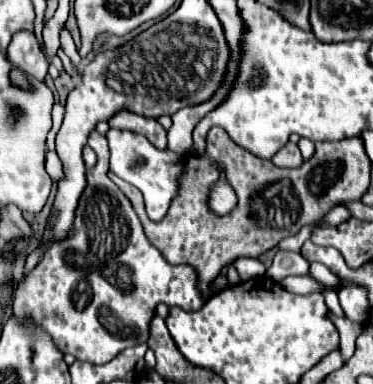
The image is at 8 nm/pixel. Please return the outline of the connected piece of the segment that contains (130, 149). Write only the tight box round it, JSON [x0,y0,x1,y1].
[106,129,184,221]

